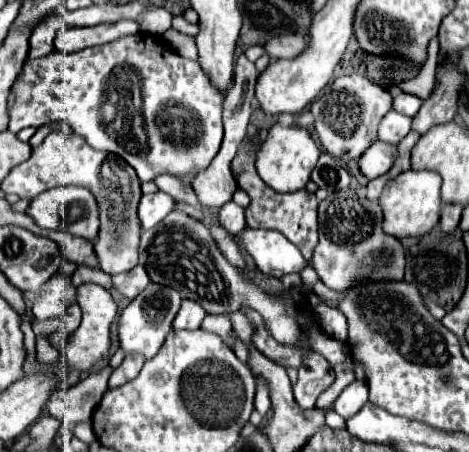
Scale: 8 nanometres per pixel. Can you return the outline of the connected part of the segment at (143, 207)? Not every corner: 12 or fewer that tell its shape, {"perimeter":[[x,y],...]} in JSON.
{"perimeter":[[143,195],[139,219],[143,229],[155,227],[175,207],[171,195]]}

